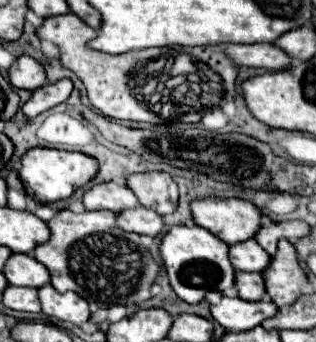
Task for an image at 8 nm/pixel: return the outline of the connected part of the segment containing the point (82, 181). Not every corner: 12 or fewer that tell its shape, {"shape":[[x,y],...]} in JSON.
{"shape":[[34,147],[18,177],[38,203],[70,197],[98,173],[90,155]]}

